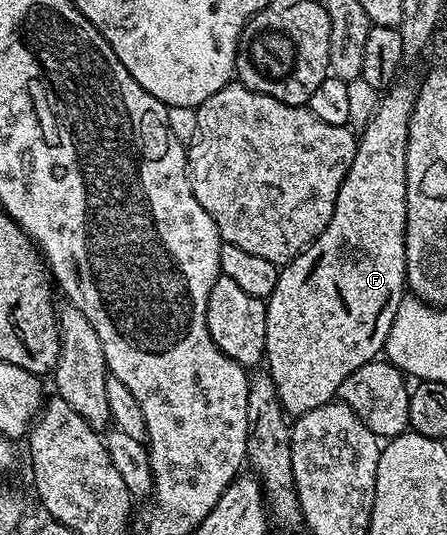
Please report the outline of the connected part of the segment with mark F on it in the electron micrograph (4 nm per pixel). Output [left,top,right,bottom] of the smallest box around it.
[264,82,415,418]

